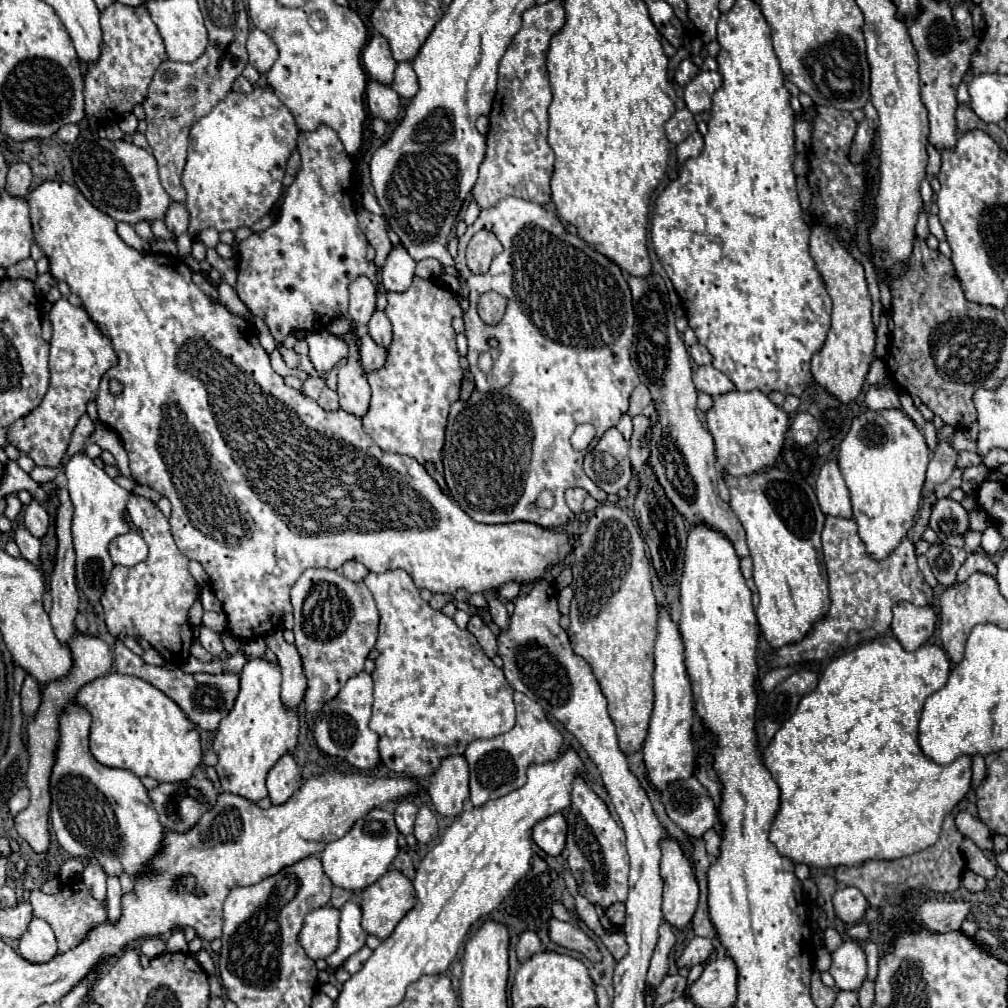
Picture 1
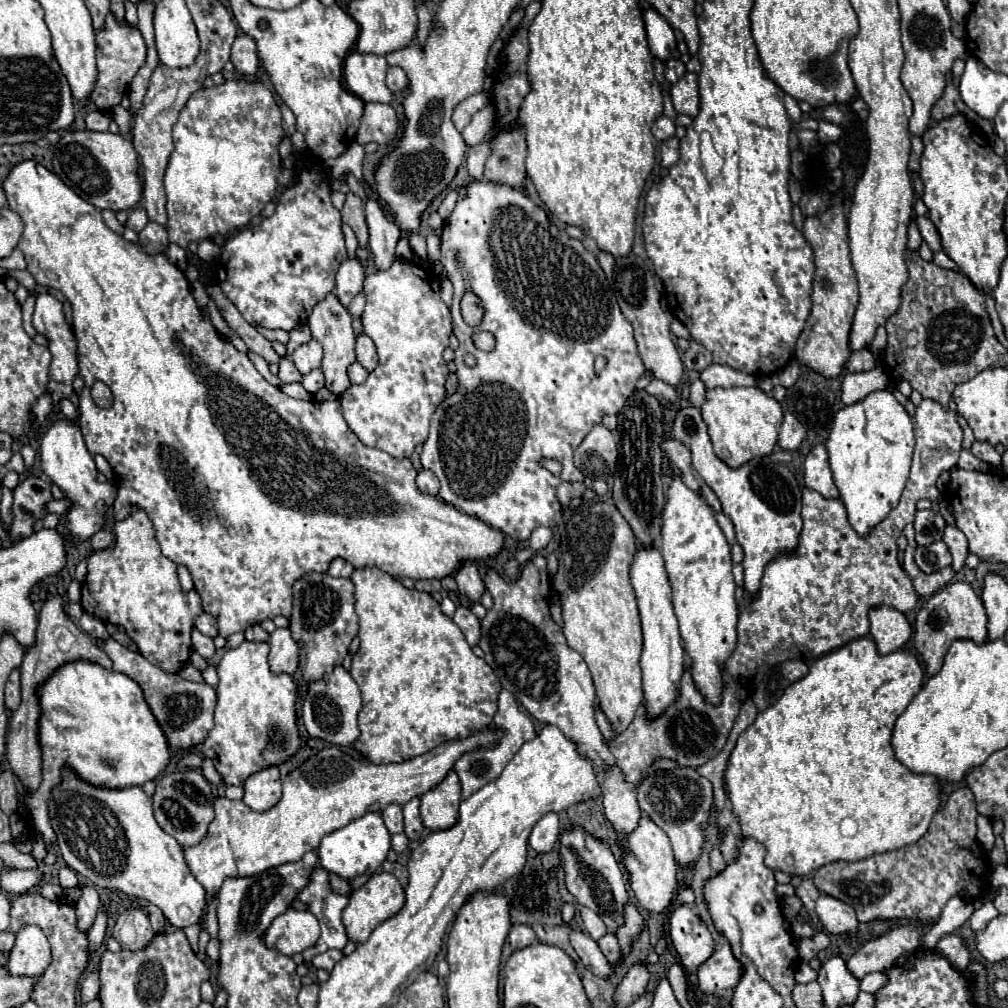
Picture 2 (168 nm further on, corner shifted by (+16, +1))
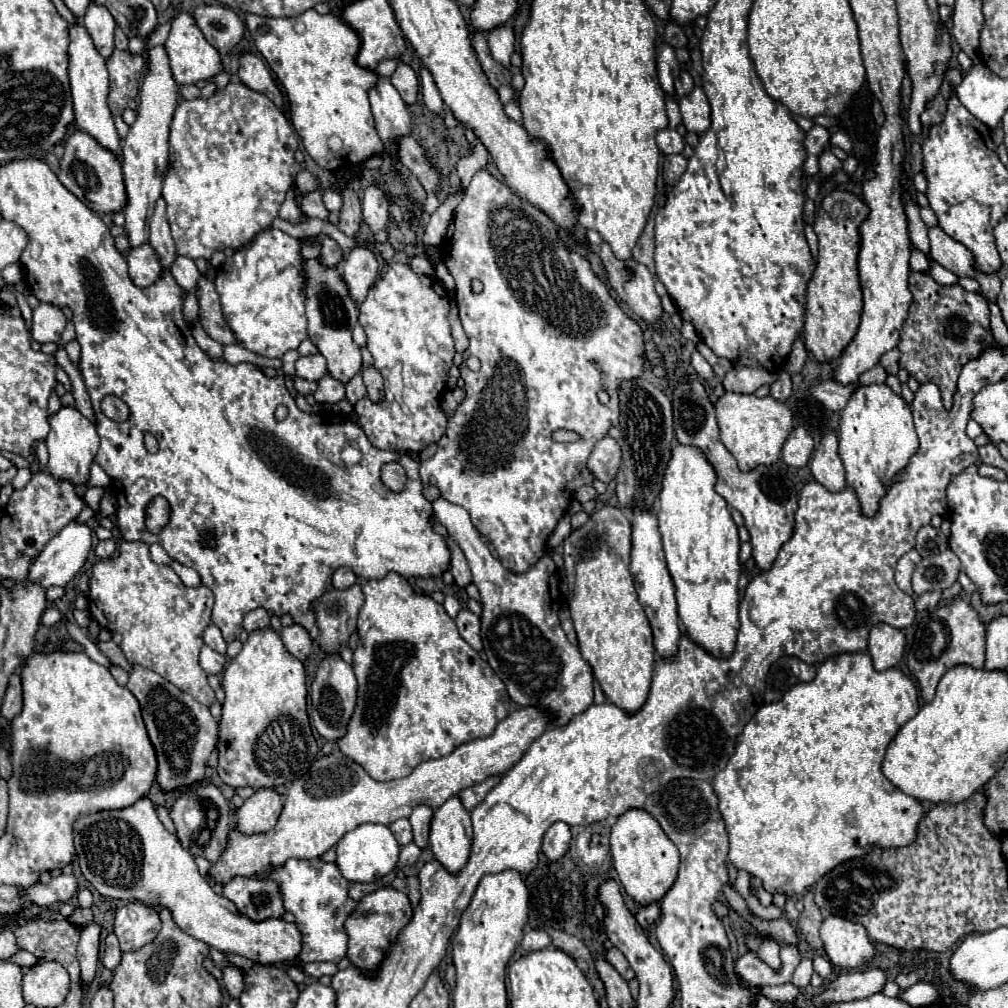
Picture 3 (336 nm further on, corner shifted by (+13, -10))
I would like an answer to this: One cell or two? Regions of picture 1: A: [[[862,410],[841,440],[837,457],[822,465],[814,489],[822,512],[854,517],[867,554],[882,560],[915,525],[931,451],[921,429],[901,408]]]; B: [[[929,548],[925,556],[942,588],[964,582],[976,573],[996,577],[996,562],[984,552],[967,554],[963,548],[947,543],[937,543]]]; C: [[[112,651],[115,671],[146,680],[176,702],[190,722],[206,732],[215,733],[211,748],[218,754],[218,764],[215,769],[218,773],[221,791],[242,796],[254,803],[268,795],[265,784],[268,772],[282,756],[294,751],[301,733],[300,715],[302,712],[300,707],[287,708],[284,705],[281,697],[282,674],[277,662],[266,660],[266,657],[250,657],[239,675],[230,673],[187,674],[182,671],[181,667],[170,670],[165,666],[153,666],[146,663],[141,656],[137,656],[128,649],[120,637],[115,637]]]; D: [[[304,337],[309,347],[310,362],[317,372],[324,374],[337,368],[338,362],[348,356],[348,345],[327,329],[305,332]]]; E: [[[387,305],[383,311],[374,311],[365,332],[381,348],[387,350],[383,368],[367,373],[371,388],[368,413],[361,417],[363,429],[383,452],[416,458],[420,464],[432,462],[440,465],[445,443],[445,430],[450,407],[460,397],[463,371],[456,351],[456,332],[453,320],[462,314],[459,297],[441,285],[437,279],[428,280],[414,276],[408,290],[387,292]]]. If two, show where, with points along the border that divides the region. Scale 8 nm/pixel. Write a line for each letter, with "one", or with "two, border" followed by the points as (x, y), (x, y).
A: two, border (836, 458), (839, 472), (849, 492), (853, 516)
B: two, border (969, 554), (957, 570), (955, 577), (957, 582)
C: two, border (239, 675), (239, 685), (234, 703), (219, 722), (215, 732)
D: one
E: two, border (383, 311), (392, 328), (392, 338), (387, 350)

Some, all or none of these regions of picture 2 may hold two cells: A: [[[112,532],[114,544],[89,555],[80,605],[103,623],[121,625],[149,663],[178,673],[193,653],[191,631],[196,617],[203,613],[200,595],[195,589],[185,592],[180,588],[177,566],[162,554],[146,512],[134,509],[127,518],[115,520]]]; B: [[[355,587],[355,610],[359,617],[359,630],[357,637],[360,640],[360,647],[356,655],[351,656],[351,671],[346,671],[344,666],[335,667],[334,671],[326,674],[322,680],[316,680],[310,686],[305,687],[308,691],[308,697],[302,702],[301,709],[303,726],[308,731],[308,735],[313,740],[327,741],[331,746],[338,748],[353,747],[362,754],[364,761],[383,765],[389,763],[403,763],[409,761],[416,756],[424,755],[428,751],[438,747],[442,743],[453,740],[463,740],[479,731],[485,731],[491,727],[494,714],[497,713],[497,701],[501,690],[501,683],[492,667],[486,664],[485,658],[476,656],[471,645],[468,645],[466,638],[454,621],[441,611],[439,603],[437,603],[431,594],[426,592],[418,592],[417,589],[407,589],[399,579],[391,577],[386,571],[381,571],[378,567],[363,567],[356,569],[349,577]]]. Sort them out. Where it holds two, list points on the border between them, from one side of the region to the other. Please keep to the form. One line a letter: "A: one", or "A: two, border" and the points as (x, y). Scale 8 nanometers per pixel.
A: one
B: two, border (349, 671), (359, 689), (361, 702), (357, 714), (359, 735), (352, 746)

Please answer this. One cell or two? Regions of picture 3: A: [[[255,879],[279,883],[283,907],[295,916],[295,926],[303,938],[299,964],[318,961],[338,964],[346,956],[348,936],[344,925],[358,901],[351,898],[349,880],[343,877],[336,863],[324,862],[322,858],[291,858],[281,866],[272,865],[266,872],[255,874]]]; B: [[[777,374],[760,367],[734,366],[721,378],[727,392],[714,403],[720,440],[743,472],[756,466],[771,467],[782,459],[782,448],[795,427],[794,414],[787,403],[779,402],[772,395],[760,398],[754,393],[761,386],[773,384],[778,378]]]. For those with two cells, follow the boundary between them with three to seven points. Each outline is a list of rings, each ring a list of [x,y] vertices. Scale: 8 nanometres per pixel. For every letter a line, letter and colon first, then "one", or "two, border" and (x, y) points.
A: one
B: two, border (727, 391), (740, 393), (753, 393)

